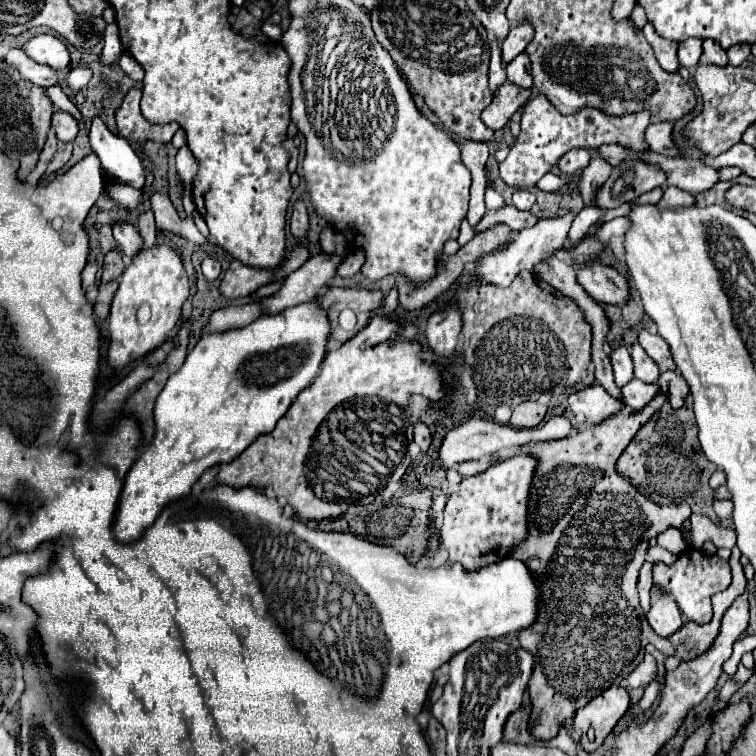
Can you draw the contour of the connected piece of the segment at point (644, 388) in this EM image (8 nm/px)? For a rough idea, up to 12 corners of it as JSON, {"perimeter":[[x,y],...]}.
{"perimeter":[[632,379],[622,389],[622,401],[640,411],[656,397],[658,385]]}

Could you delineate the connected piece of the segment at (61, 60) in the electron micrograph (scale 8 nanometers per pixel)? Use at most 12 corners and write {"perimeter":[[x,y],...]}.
{"perimeter":[[54,35],[24,45],[28,57],[56,71],[70,67],[66,45]]}

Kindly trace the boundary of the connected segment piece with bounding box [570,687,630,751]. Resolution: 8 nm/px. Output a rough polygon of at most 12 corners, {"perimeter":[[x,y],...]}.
{"perimeter":[[610,687],[578,709],[570,729],[596,751],[626,713],[628,693]]}

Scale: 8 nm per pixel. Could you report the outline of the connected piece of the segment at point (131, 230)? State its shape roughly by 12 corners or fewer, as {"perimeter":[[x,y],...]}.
{"perimeter":[[130,223],[114,225],[114,239],[128,259],[142,251],[142,237]]}

